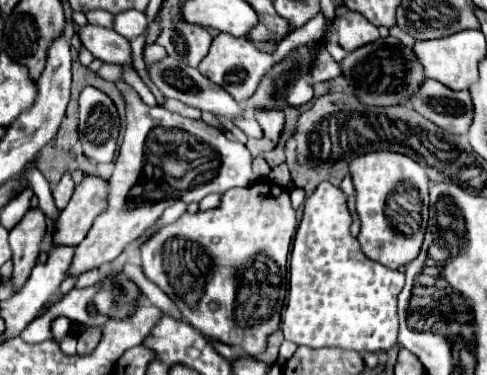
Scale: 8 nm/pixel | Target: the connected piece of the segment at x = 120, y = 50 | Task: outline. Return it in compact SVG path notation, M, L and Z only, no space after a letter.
M81 26L77 32L81 44L99 60L109 64L127 64L131 62L129 40L119 36L115 30L103 26Z

